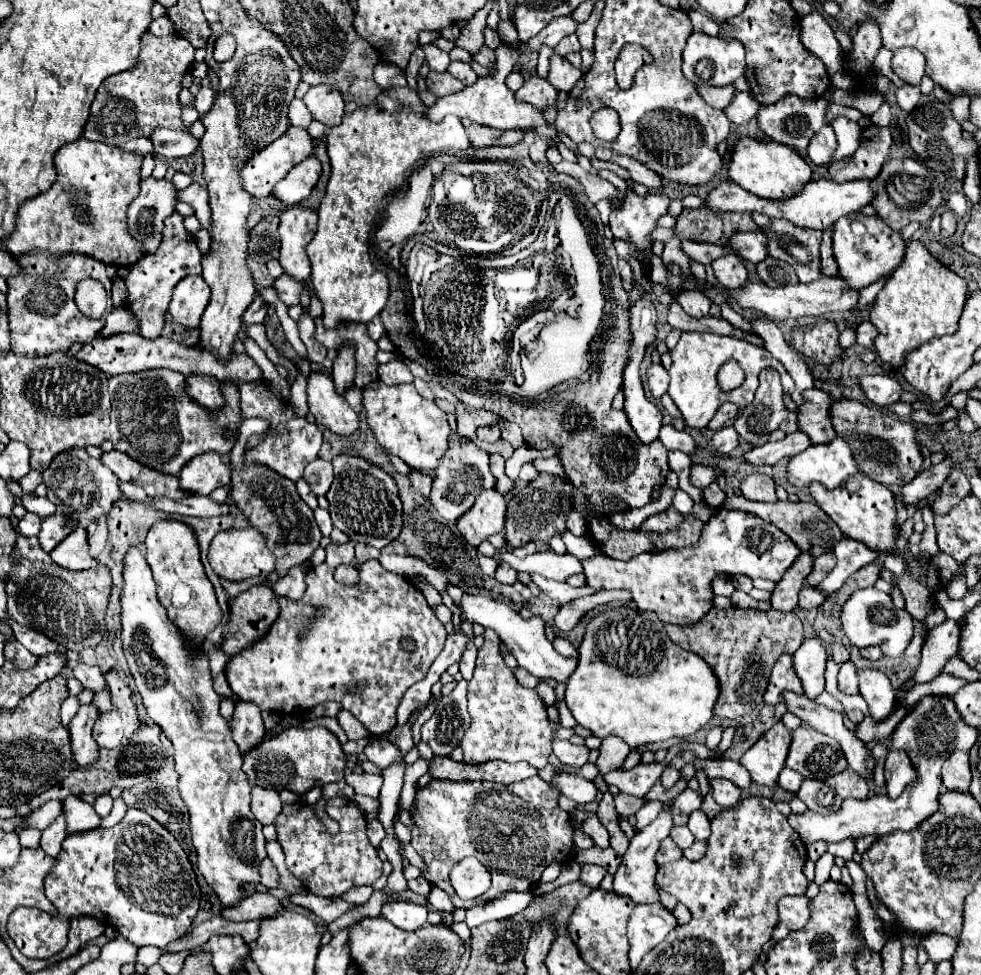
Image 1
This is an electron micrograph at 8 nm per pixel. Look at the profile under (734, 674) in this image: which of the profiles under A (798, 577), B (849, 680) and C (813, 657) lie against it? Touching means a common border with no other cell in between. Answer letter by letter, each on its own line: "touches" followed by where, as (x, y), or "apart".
A: touches (783, 611)
B: apart
C: touches (799, 645)

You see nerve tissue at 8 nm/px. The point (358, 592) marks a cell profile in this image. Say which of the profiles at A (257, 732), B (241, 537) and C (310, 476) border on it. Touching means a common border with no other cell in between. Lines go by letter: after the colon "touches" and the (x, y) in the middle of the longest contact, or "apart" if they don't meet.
A: touches (250, 702)
B: apart
C: apart

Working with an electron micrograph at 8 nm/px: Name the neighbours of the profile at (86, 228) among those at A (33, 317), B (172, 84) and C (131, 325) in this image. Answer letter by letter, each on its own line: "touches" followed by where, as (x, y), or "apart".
A: touches (63, 254)
B: touches (99, 141)
C: apart

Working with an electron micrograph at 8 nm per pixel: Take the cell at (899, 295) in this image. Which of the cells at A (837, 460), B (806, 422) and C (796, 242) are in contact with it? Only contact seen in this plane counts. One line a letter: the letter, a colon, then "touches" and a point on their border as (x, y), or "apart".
A: apart
B: apart
C: apart

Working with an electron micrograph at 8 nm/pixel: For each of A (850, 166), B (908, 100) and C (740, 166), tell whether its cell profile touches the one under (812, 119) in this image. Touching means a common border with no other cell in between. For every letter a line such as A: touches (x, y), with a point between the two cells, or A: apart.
A: apart
B: apart
C: touches (784, 144)

